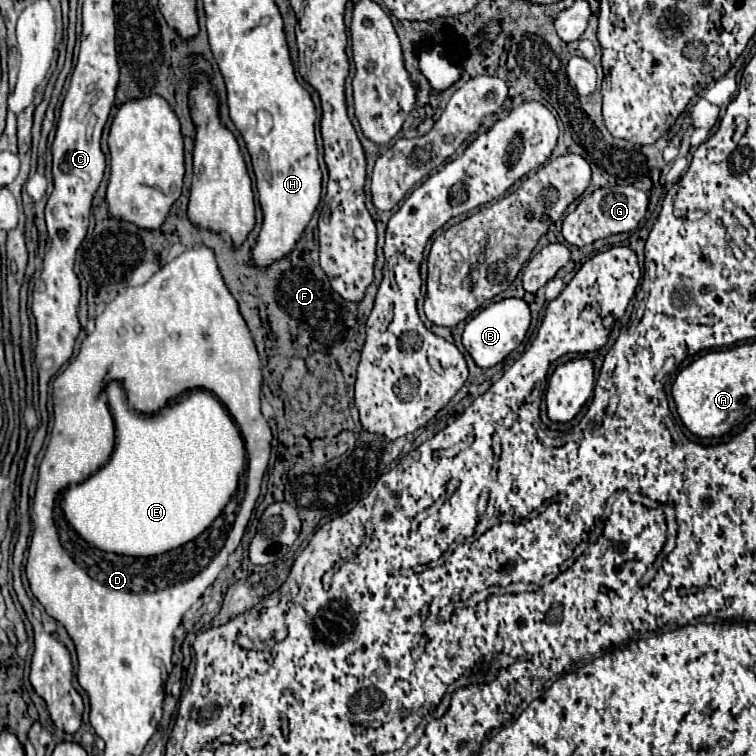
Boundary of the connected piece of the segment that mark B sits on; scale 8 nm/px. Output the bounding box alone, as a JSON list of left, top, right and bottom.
[463,298,531,368]

